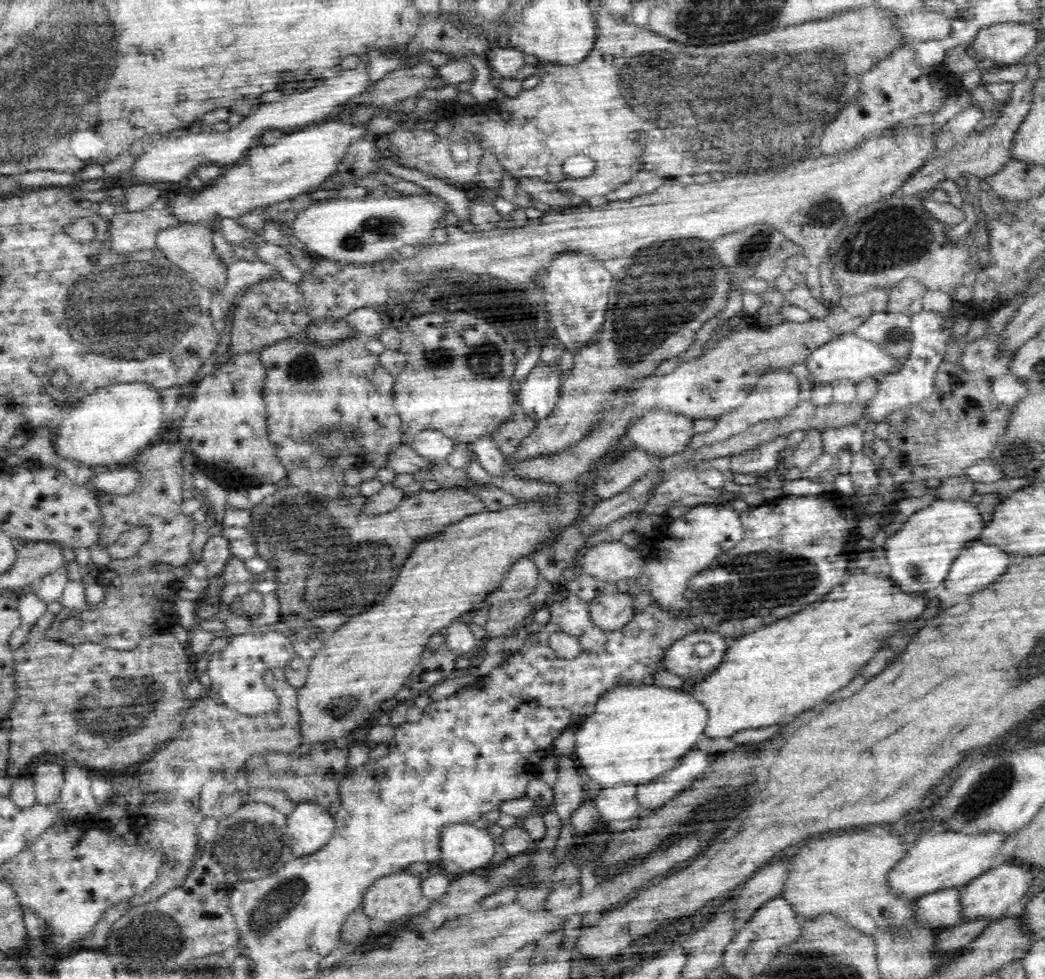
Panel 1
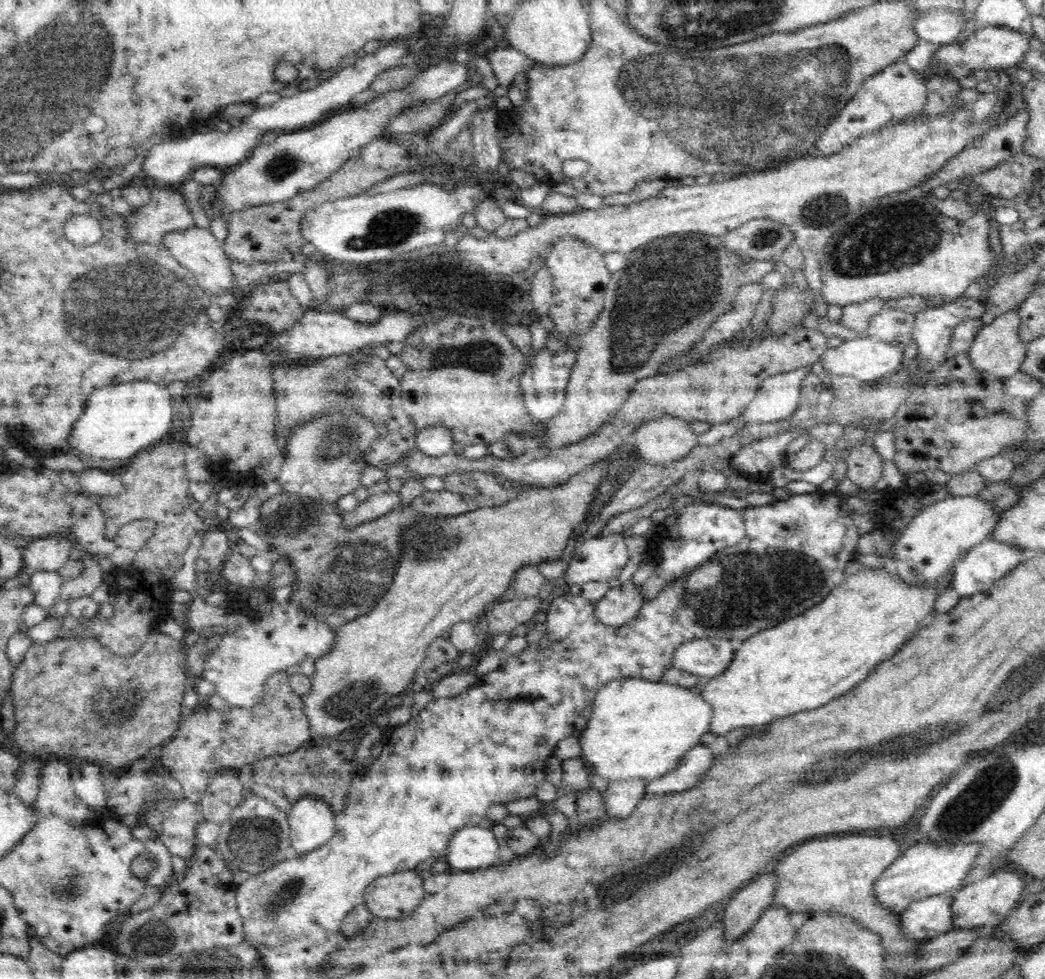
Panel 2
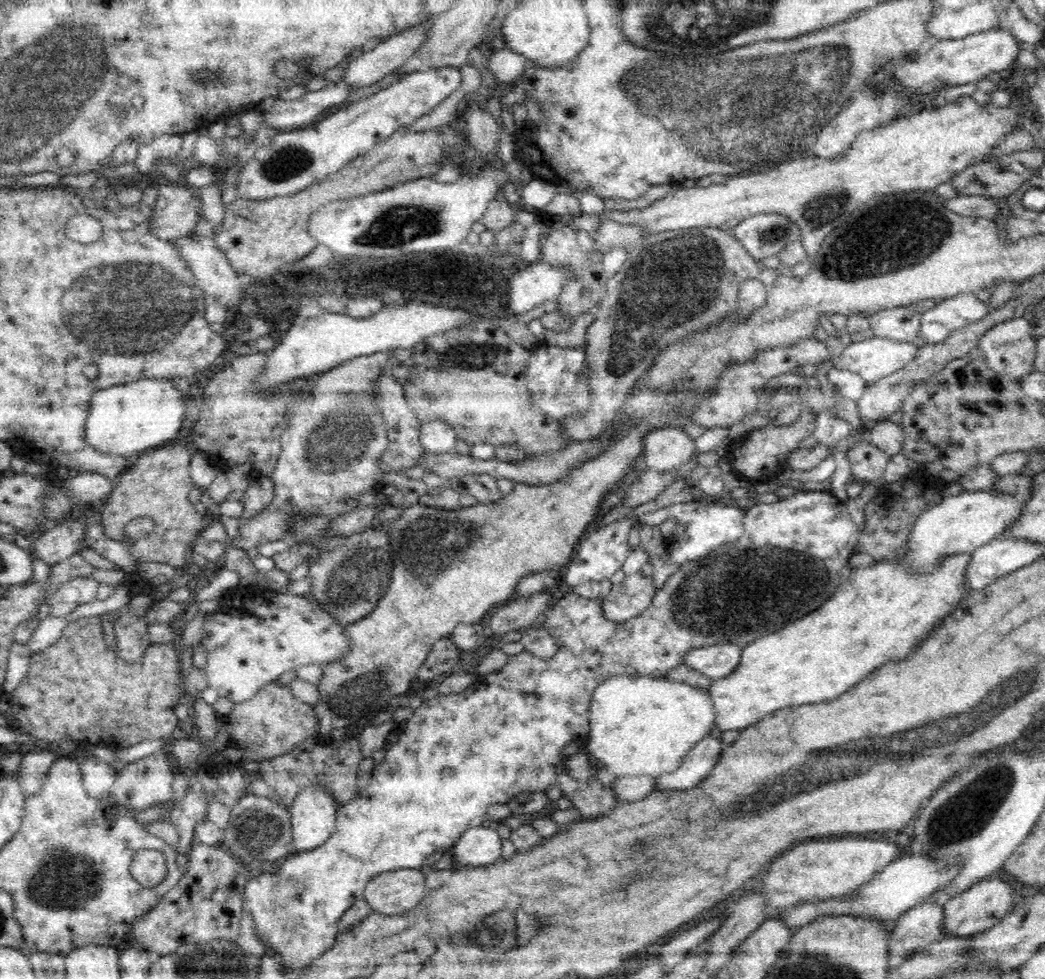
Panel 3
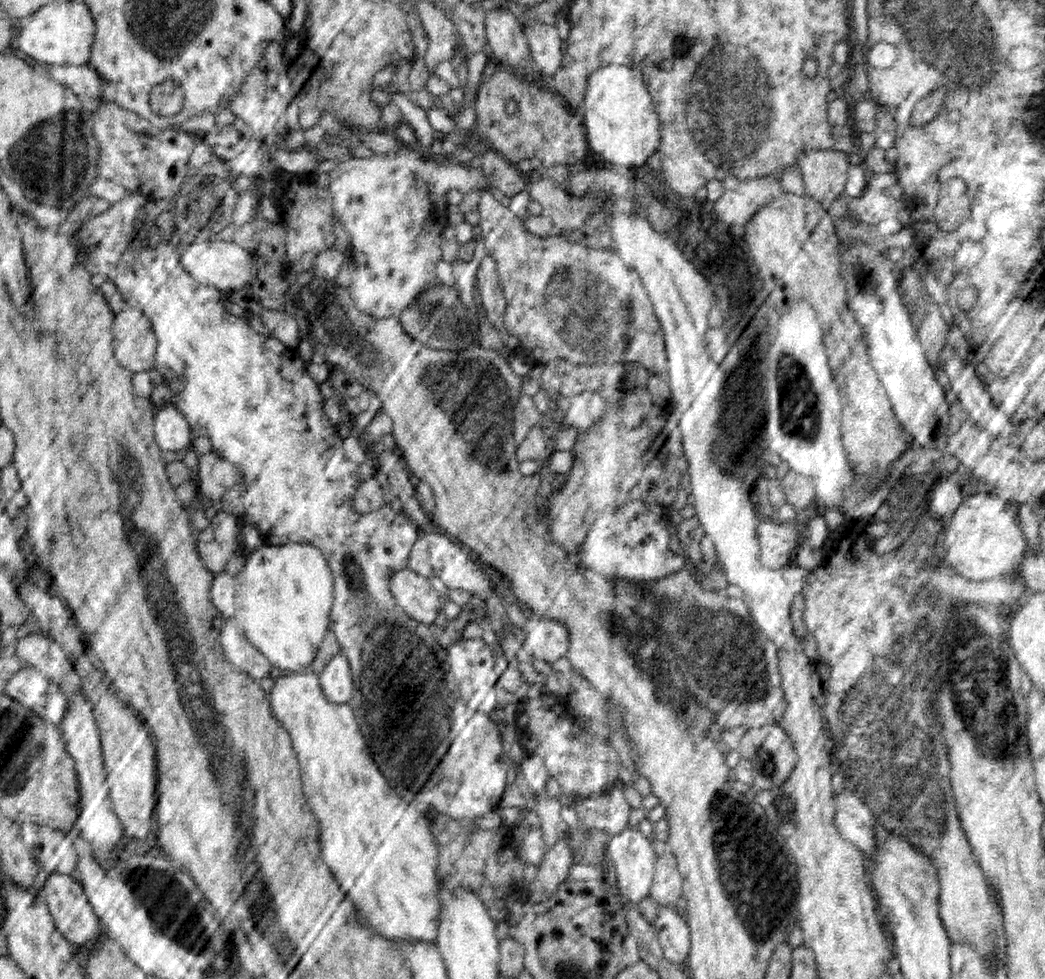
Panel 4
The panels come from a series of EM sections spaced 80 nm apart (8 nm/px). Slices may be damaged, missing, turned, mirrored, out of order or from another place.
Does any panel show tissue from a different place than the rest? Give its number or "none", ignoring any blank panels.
none

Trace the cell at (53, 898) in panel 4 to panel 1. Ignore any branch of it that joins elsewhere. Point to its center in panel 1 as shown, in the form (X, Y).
(989, 896)

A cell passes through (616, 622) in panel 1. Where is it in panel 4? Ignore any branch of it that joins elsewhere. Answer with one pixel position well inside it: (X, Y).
(417, 600)

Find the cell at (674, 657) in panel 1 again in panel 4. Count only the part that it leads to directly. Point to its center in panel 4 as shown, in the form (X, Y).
(336, 683)

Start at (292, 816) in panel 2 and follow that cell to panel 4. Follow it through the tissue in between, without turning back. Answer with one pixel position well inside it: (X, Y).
(223, 266)

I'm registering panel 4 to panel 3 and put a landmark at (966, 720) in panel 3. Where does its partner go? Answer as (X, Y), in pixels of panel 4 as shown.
(266, 919)

